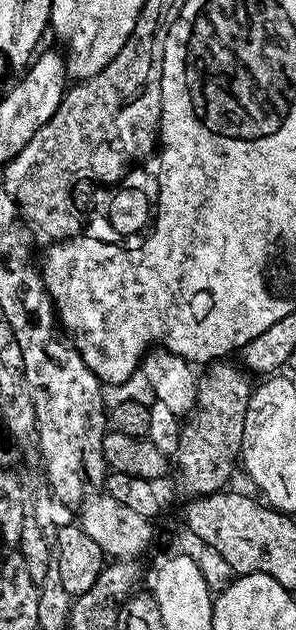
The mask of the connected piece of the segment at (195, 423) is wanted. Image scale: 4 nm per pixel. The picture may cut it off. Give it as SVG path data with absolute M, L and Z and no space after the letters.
M215 361L203 371L198 375L198 404L181 424L176 454L182 487L190 497L211 495L229 484L226 482L234 467L236 471L236 456L244 437L244 413L252 390L251 376L230 361Z

